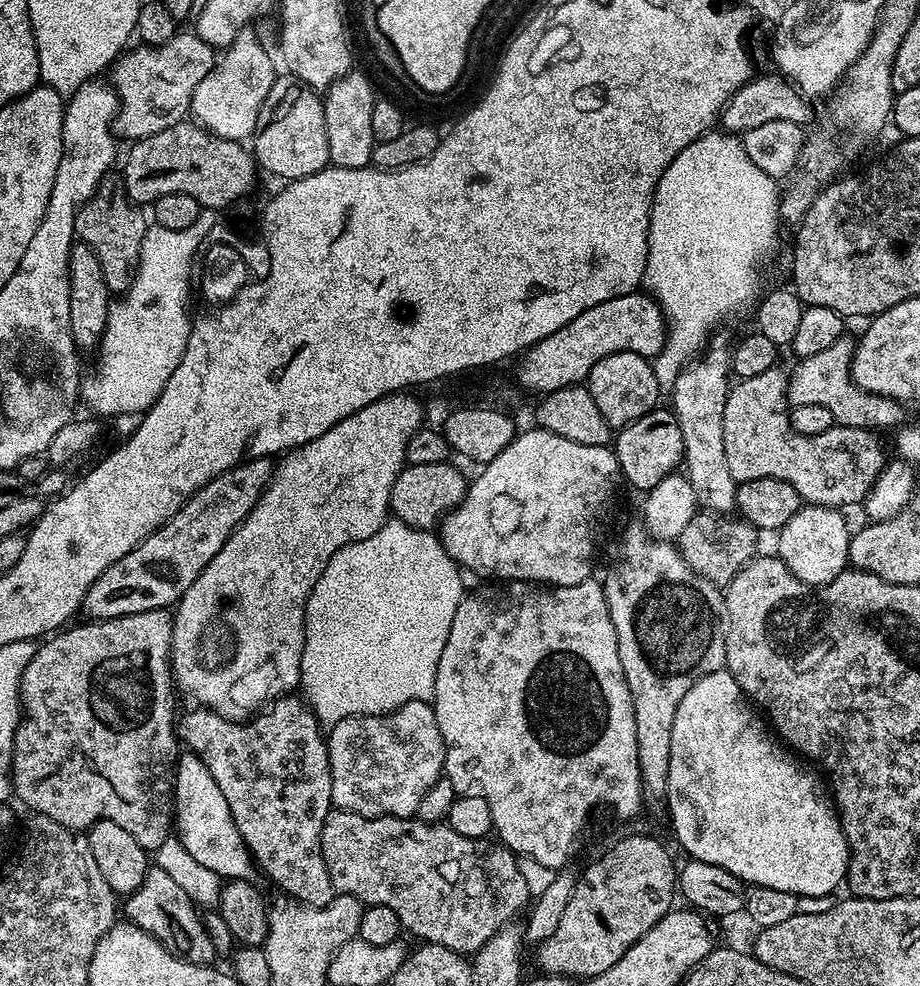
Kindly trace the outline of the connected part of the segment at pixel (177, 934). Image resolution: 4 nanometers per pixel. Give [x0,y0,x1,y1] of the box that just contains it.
[122,866,217,965]

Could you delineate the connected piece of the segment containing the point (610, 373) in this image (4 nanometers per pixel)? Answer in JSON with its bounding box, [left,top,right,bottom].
[586,352,662,430]

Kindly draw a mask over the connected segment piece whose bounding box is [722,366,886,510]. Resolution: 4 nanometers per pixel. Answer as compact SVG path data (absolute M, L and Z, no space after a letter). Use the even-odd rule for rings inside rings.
M777 366L755 378L737 379L728 389L722 418L724 449L730 474L738 482L778 478L798 490L801 501L821 508L859 505L886 465L884 448L875 431L833 426L826 434L798 434L792 429L787 371Z

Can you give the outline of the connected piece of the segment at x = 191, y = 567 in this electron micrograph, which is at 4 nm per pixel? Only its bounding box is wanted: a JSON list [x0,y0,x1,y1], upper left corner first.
[83,458,274,621]

